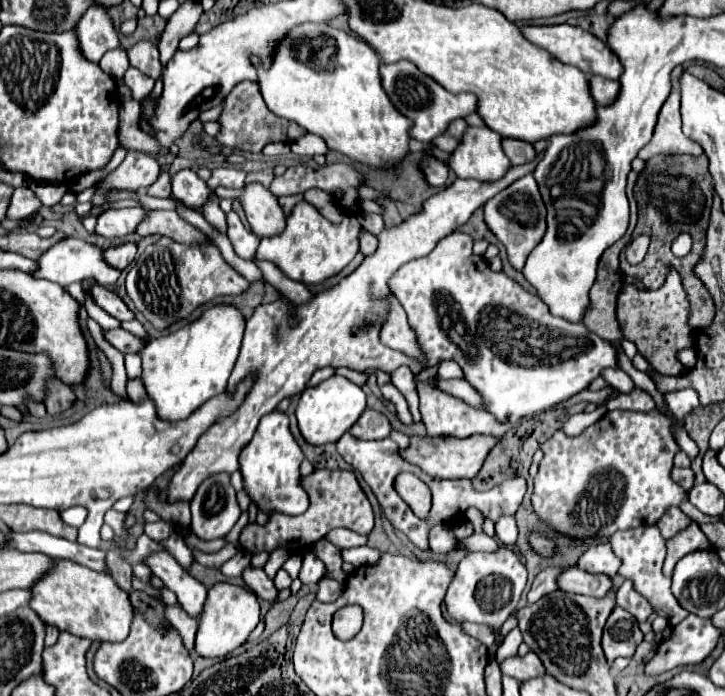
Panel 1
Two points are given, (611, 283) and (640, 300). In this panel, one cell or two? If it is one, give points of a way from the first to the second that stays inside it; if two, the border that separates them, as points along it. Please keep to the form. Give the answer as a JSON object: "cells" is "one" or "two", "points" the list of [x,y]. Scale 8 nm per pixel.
{"cells":"two","points":[[622,339],[622,334],[620,334],[619,322],[617,321],[615,311],[617,297],[619,296],[621,289],[625,285]]}

